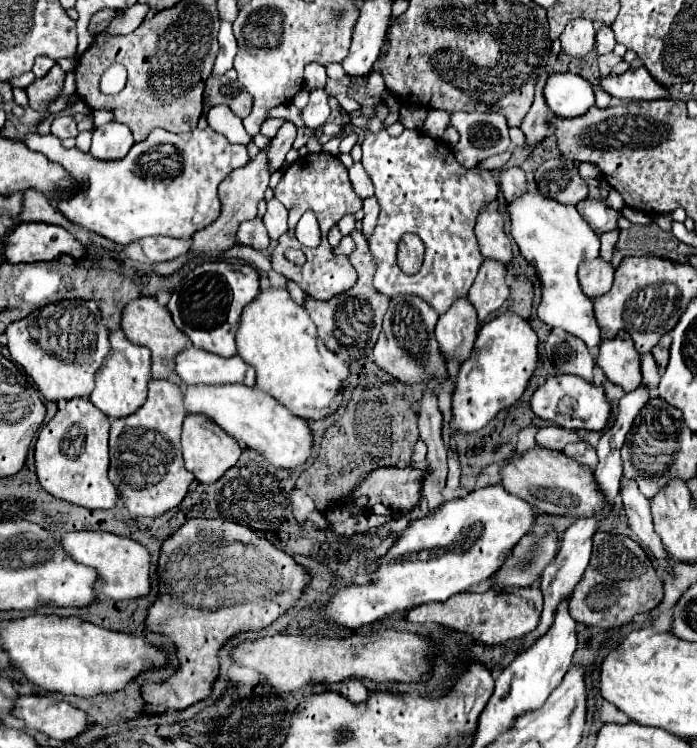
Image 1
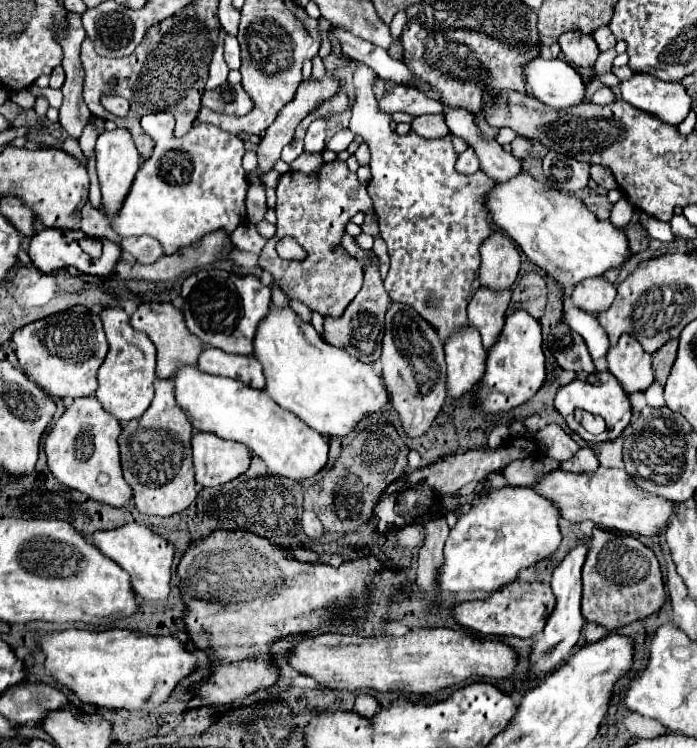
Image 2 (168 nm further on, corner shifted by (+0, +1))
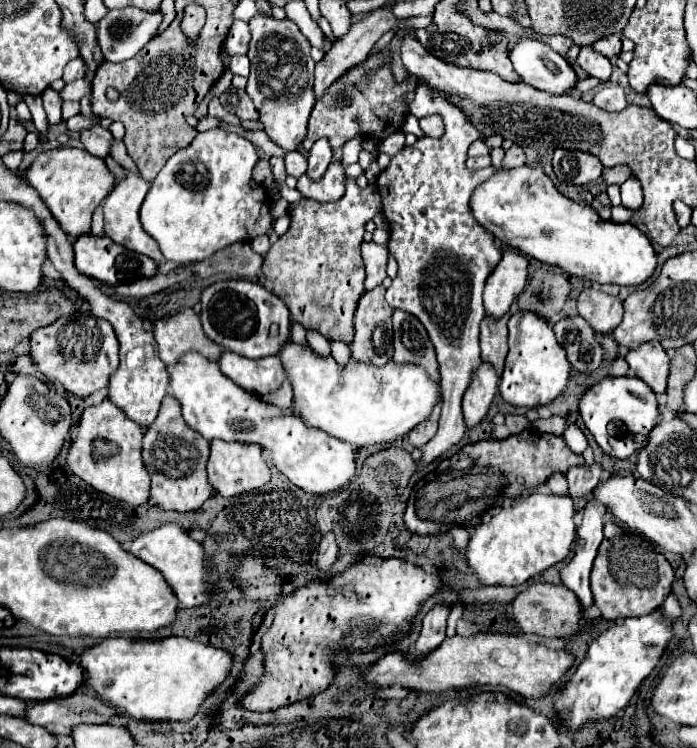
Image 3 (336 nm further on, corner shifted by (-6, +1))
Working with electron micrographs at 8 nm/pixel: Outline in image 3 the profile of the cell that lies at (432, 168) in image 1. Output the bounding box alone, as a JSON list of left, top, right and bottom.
[377,85,501,468]

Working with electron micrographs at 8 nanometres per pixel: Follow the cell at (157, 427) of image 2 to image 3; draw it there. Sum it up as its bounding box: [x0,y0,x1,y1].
[143,396,213,512]

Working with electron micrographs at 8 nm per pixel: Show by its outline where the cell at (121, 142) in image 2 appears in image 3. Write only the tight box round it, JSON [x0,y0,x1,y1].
[103,172,163,262]

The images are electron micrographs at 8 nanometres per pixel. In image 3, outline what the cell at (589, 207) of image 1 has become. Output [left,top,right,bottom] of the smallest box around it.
[591,192,611,220]

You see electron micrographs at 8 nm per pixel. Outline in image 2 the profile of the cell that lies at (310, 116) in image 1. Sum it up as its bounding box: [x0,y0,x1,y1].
[304,118,325,152]

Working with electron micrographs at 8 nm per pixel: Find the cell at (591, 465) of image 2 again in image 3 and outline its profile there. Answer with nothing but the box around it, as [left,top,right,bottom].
[567,464,601,512]

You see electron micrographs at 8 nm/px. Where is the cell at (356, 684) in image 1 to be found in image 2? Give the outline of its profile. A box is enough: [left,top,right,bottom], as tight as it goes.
[353,694,379,718]

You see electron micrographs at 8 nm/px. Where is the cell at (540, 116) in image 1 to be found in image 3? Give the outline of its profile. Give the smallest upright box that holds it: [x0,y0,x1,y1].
[503,146,525,168]

